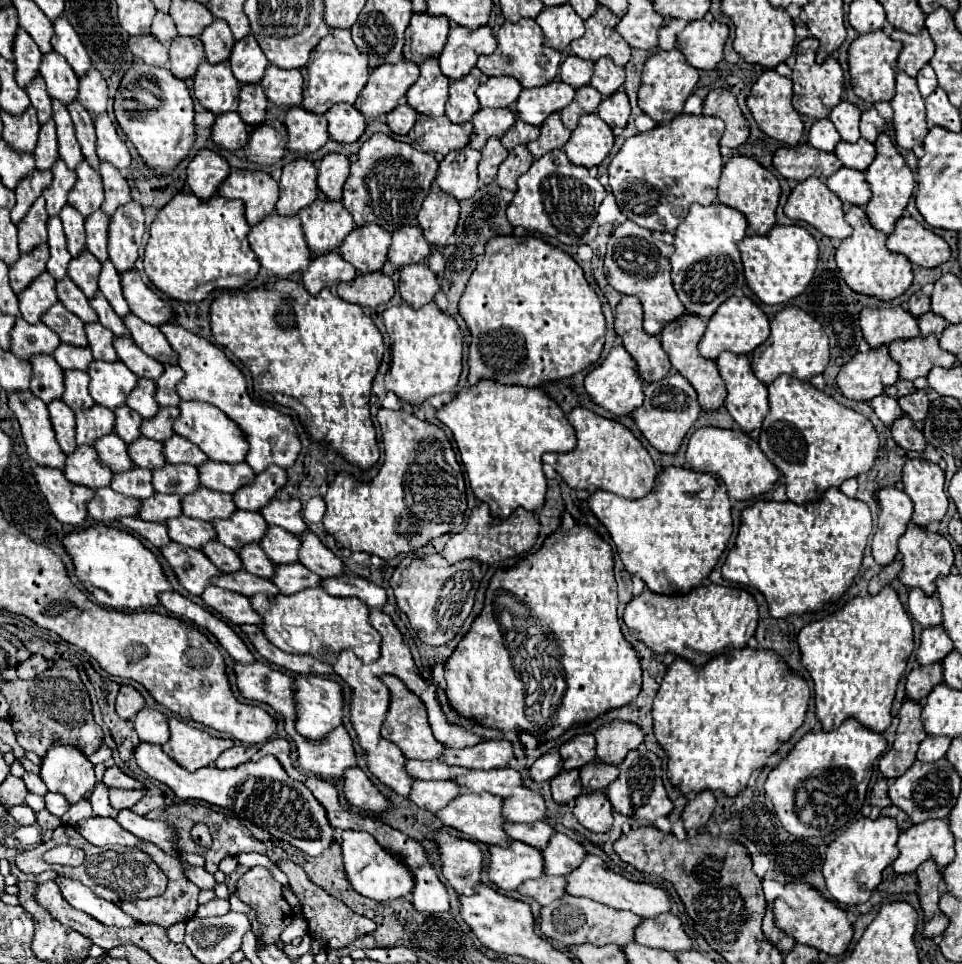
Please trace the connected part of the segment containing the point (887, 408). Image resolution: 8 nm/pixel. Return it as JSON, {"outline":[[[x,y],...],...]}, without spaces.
{"outline":[[[886,394],[872,398],[872,400],[870,400],[870,406],[874,408],[876,416],[882,420],[884,426],[890,426],[894,420],[898,420],[900,416],[904,416],[902,408],[898,406],[898,400],[896,400],[896,398],[890,398],[890,396],[886,396]]]}

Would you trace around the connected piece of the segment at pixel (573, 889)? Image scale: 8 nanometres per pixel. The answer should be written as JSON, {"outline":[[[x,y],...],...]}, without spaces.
{"outline":[[[584,856],[580,866],[566,876],[566,894],[570,896],[586,896],[594,902],[618,908],[618,910],[630,910],[638,916],[656,916],[670,910],[670,900],[664,894],[664,890],[652,886],[652,884],[640,884],[630,882],[620,874],[614,874],[598,856]]]}

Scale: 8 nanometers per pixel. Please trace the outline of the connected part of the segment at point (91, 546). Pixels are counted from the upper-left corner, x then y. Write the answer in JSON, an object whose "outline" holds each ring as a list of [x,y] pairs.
{"outline":[[[88,526],[84,530],[74,530],[62,538],[64,550],[70,554],[74,564],[74,576],[94,594],[96,602],[118,610],[140,610],[152,608],[158,602],[158,594],[172,590],[166,580],[160,562],[142,542],[126,530],[116,526]]]}

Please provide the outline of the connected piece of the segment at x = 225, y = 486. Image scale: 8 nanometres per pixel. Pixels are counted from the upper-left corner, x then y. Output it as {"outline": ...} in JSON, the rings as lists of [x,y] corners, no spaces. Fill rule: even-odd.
{"outline":[[[206,460],[202,468],[198,468],[198,478],[202,480],[204,488],[218,490],[218,492],[236,492],[238,488],[250,484],[254,480],[254,470],[242,462],[242,464],[218,464],[212,460]]]}

